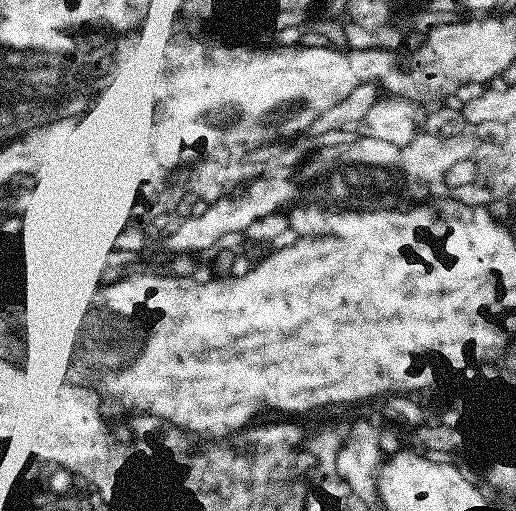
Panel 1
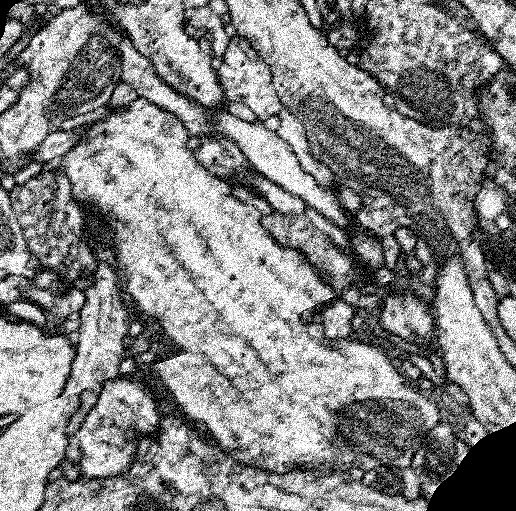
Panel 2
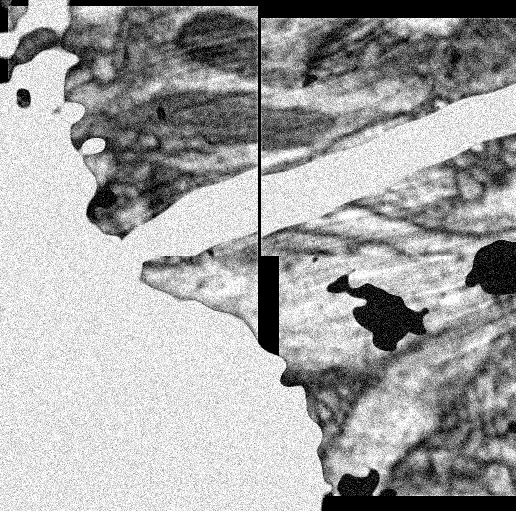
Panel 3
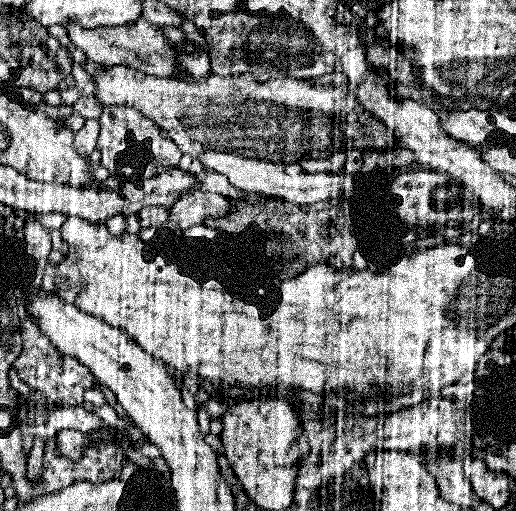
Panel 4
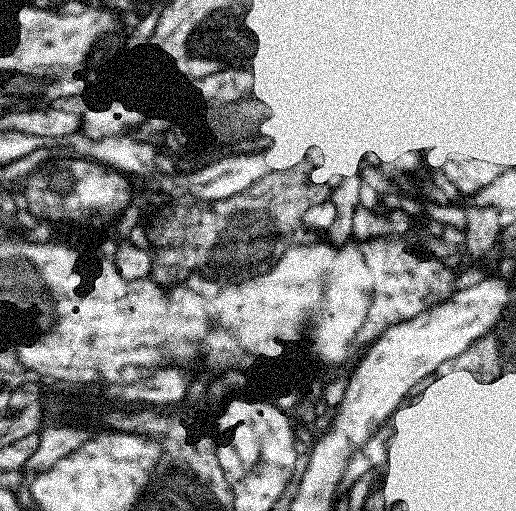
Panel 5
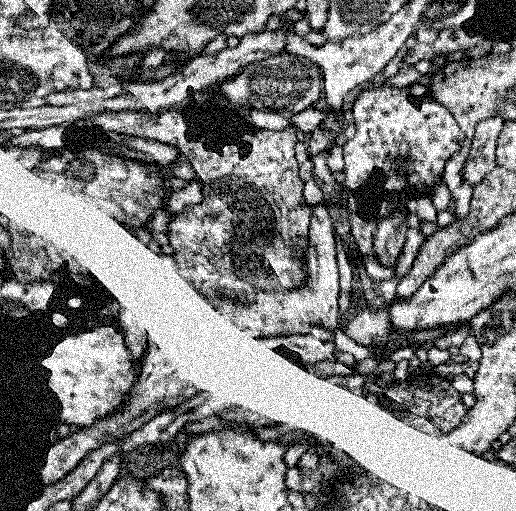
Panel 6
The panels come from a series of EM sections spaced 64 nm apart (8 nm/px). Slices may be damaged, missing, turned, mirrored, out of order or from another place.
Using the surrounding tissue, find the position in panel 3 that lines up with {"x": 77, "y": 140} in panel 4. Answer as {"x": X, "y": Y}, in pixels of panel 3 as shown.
{"x": 479, "y": 191}

